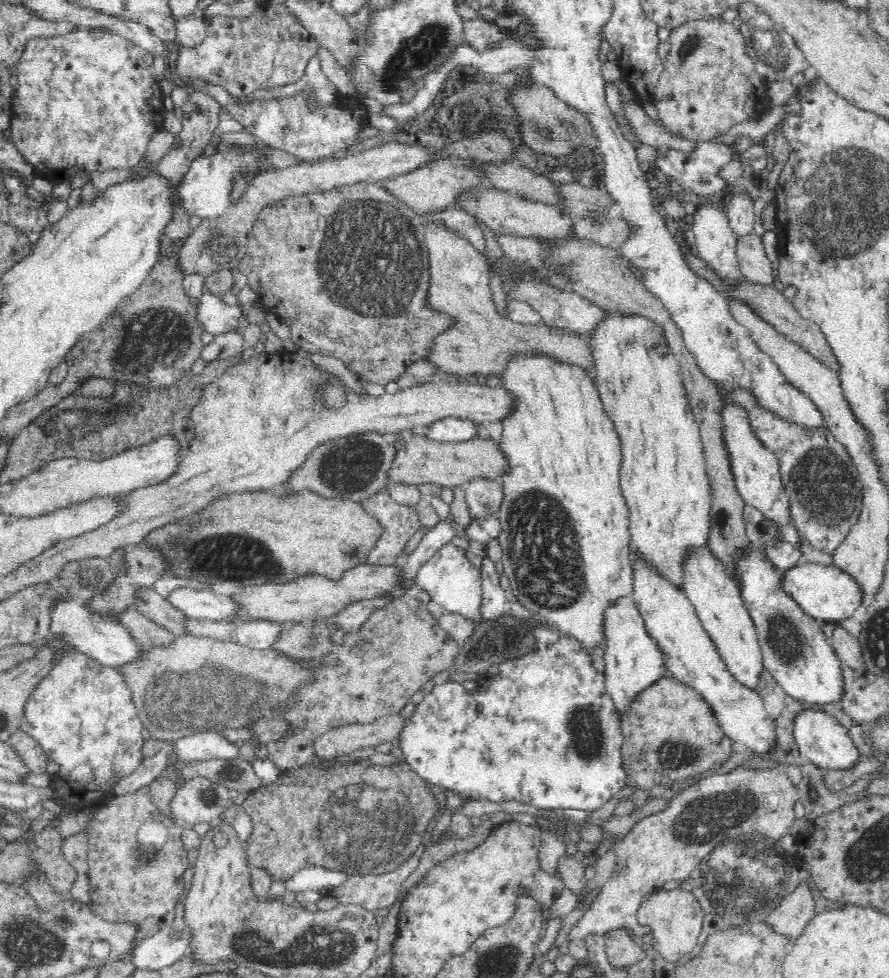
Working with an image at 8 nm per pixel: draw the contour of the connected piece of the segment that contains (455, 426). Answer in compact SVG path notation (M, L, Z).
M449 417L445 420L434 423L426 434L432 439L446 441L448 443L468 442L478 437L478 426L474 420L458 417Z

